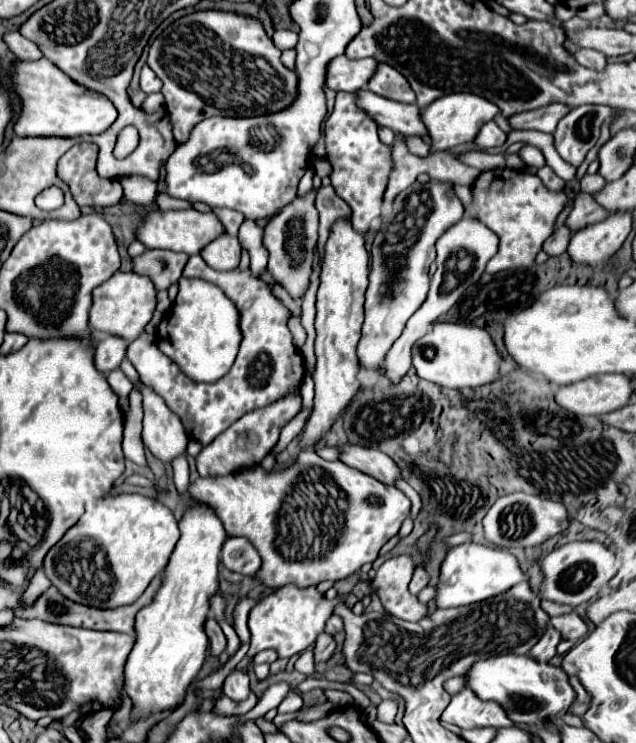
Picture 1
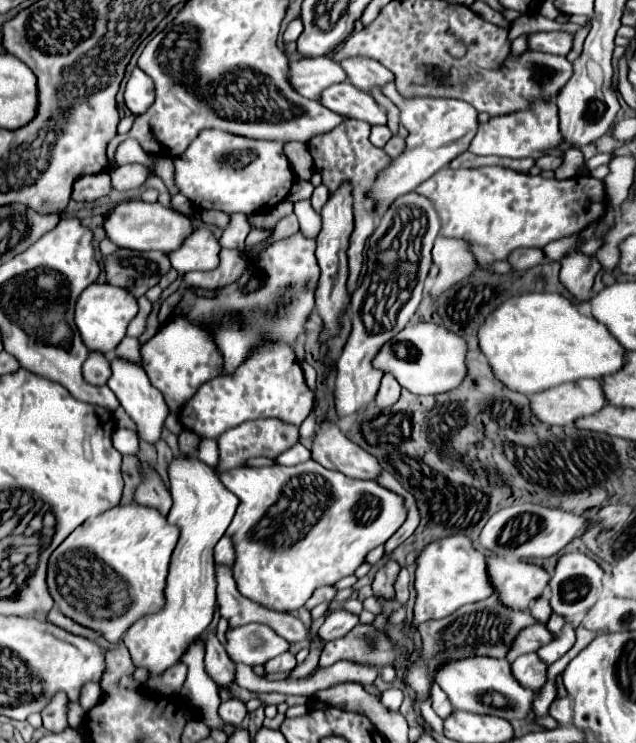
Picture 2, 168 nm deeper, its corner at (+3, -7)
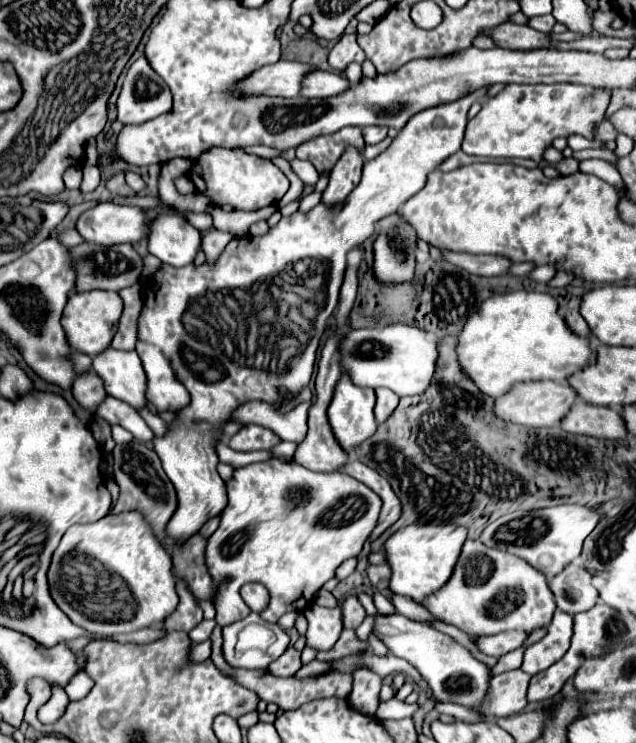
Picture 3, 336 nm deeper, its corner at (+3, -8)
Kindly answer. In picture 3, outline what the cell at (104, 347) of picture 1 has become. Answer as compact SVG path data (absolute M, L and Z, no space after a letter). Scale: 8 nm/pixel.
M91 370L87 374L79 374L79 378L75 378L73 388L71 388L75 400L89 412L93 412L107 396L105 388L103 388L103 380Z

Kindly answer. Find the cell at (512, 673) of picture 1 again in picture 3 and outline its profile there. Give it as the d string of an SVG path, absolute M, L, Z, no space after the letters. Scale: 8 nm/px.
M397 612L389 616L377 614L373 634L387 646L393 656L407 660L423 674L439 702L453 702L469 708L481 704L481 700L485 698L491 680L489 668L479 662L465 646L457 644L451 636Z

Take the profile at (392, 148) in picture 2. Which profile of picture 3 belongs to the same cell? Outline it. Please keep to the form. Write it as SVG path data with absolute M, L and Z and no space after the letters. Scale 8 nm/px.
M385 138L383 142L379 142L379 144L373 144L373 146L365 146L365 150L363 150L363 156L365 156L365 160L371 160L371 158L375 158L375 156L379 156L387 146L391 144L391 138Z

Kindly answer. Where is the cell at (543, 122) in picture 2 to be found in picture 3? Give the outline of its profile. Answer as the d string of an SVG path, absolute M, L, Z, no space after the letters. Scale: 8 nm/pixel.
M507 84L467 122L461 150L471 156L531 158L539 164L545 148L559 136L581 134L593 140L595 126L605 120L609 96L609 90L579 84Z

